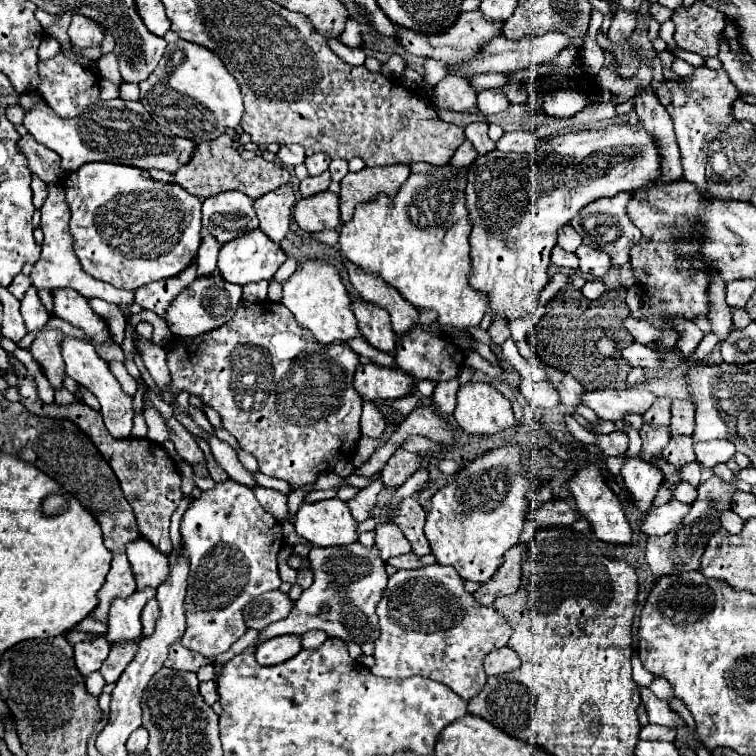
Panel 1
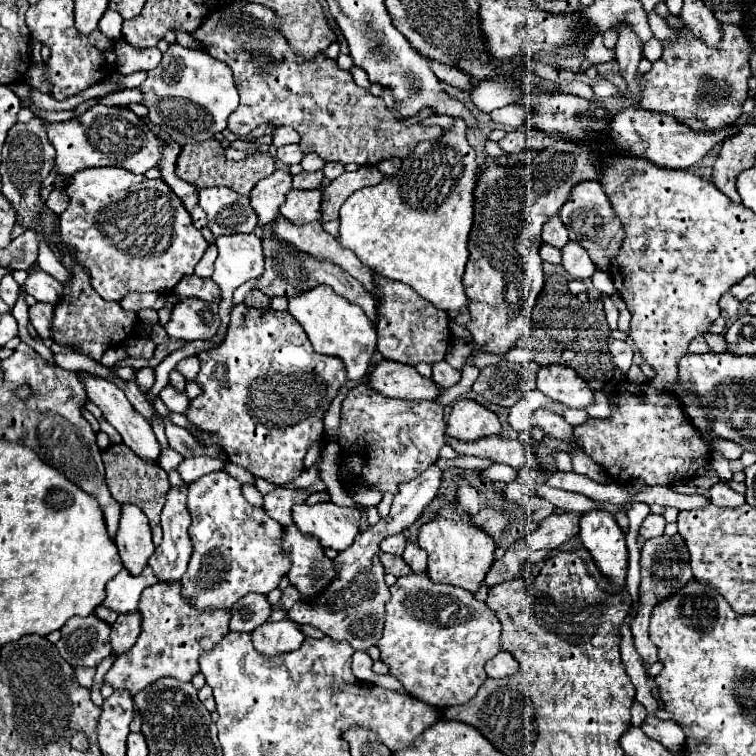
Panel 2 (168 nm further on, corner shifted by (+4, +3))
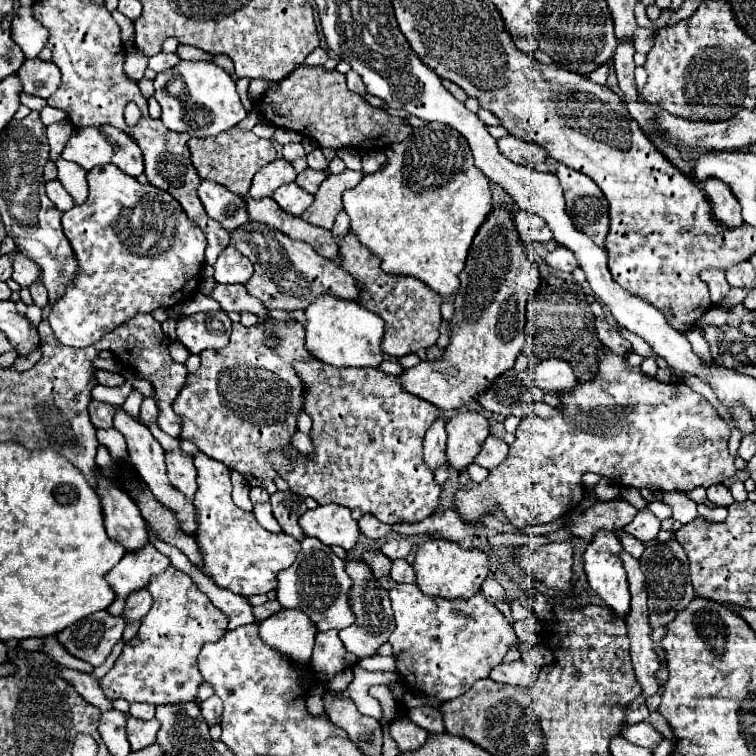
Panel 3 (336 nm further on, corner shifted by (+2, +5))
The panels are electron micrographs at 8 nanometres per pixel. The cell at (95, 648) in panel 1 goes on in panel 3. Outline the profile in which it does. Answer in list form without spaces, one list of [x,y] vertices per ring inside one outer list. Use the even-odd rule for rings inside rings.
[[[97,611],[63,629],[57,639],[71,655],[91,663],[93,667],[99,667],[111,653],[113,645],[121,639],[123,627],[123,617],[115,617],[109,611]]]

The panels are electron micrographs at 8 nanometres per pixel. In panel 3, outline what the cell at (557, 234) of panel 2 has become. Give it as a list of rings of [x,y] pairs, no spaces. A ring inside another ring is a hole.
[[[513,211],[513,221],[515,221],[515,227],[525,243],[533,243],[533,241],[545,243],[545,241],[553,239],[551,229],[537,215],[531,215],[527,211]]]

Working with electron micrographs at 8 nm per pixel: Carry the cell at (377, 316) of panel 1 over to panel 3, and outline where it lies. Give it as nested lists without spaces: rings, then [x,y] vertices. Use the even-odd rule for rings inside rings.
[[[247,221],[243,227],[231,231],[233,247],[239,249],[253,263],[253,277],[245,285],[251,295],[263,301],[267,309],[283,309],[283,311],[305,311],[319,295],[329,293],[339,299],[357,299],[359,291],[355,279],[343,271],[335,261],[323,259],[315,253],[315,249],[303,241],[295,241],[285,233],[259,223]]]

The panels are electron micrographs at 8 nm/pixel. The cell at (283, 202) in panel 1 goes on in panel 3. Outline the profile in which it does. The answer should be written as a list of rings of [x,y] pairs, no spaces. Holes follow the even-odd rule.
[[[275,159],[273,163],[269,163],[267,167],[261,167],[253,181],[251,181],[251,189],[249,189],[249,195],[253,199],[263,199],[263,197],[271,197],[271,193],[285,185],[285,183],[291,183],[295,181],[297,173],[295,169],[291,167],[289,161],[285,159]]]

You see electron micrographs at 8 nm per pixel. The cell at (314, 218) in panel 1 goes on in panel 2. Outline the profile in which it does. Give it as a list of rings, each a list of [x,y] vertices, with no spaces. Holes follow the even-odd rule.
[[[295,191],[287,193],[287,201],[281,207],[281,215],[293,225],[305,225],[321,217],[321,191]]]

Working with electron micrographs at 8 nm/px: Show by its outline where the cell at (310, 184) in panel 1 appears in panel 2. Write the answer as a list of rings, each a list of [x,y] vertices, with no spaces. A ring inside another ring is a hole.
[[[313,171],[313,173],[299,173],[293,177],[293,189],[319,189],[323,181],[323,171]]]

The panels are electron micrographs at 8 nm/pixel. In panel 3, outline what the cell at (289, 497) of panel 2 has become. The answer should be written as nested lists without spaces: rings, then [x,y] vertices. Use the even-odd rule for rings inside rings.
[[[275,491],[271,495],[271,507],[273,507],[273,517],[279,521],[283,531],[293,539],[301,541],[305,535],[299,527],[299,517],[307,511],[305,499],[293,491]]]

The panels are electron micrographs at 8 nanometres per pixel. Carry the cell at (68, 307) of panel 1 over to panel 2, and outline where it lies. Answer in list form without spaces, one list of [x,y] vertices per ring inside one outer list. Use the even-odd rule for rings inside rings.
[[[37,269],[33,273],[29,273],[27,281],[25,281],[25,289],[29,295],[33,295],[37,301],[41,303],[49,303],[55,305],[57,301],[61,301],[61,285],[57,279],[53,279],[49,273]]]

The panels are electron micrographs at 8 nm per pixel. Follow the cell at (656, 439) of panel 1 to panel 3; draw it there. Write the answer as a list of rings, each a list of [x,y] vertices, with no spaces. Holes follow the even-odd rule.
[[[611,353],[611,359],[601,365],[597,375],[585,383],[575,385],[575,391],[557,393],[561,407],[553,417],[527,415],[515,431],[515,441],[509,445],[509,455],[503,465],[489,471],[483,483],[469,481],[455,491],[455,511],[469,525],[481,523],[483,515],[493,507],[501,509],[507,521],[517,528],[551,523],[553,519],[575,509],[583,495],[583,473],[593,471],[615,483],[635,489],[651,491],[681,491],[689,493],[697,487],[711,487],[725,483],[735,475],[731,453],[727,451],[727,439],[731,429],[717,415],[715,407],[683,381],[663,383],[657,377],[649,377],[641,367],[629,367],[627,359]]]

